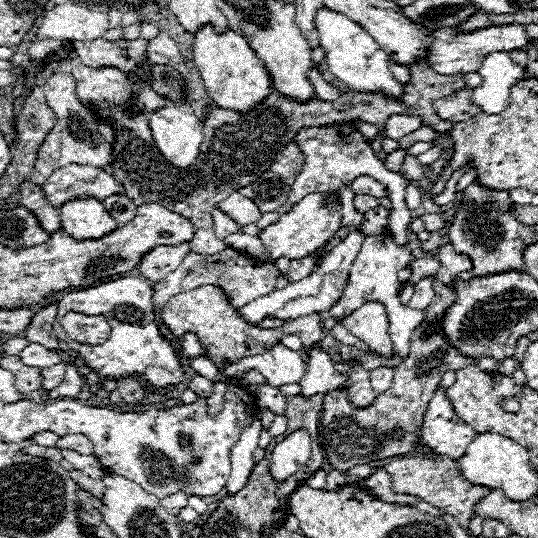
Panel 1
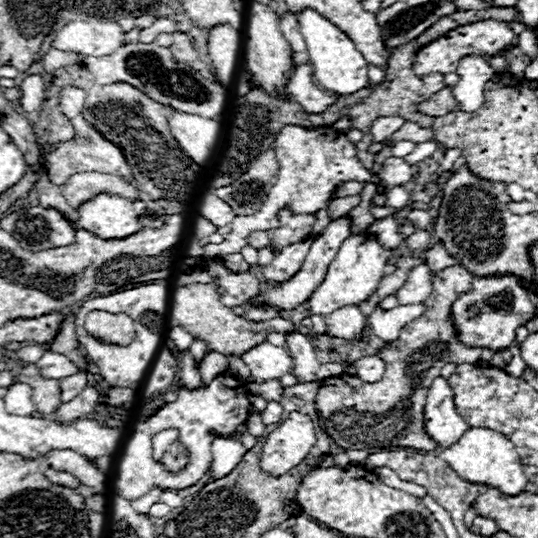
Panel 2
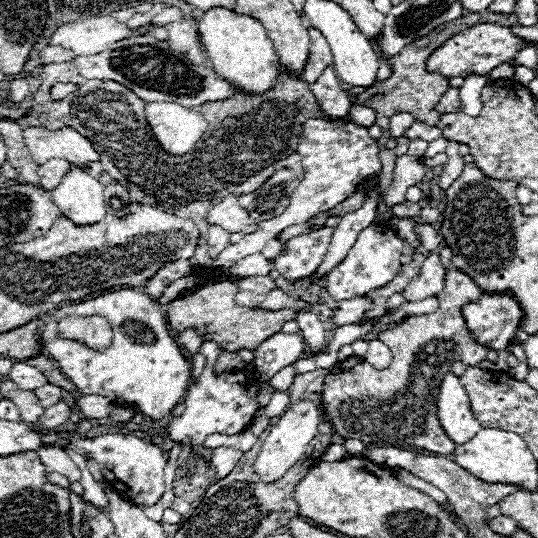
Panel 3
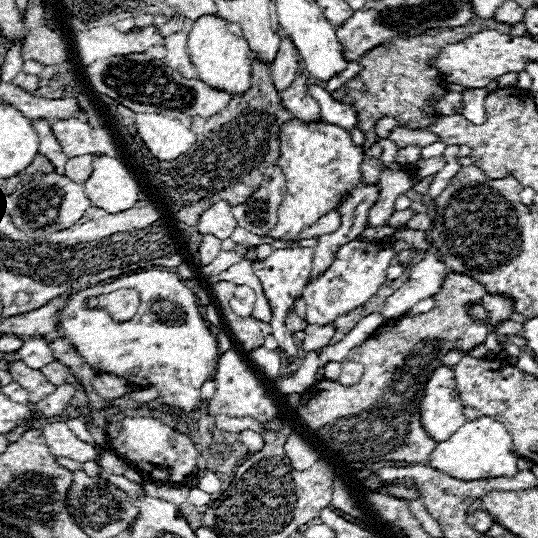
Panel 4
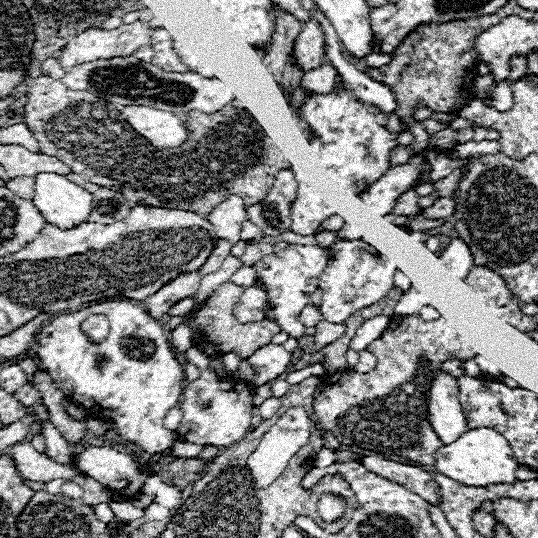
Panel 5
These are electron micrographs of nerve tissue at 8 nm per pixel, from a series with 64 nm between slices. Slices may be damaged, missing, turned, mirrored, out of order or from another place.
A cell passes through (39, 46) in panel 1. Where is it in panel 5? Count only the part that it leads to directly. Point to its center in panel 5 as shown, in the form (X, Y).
(52, 68)

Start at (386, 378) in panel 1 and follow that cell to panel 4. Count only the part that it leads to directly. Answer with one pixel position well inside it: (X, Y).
(352, 373)

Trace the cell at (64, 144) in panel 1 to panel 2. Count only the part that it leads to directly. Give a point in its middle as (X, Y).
(91, 152)

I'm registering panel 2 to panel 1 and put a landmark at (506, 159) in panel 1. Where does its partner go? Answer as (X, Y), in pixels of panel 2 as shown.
(490, 154)

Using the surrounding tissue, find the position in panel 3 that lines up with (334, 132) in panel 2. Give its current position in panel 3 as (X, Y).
(354, 128)

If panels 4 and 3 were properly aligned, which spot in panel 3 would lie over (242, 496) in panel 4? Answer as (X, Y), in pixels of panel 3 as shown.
(209, 512)

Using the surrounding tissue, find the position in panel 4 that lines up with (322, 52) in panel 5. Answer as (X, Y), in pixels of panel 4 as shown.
(290, 76)

